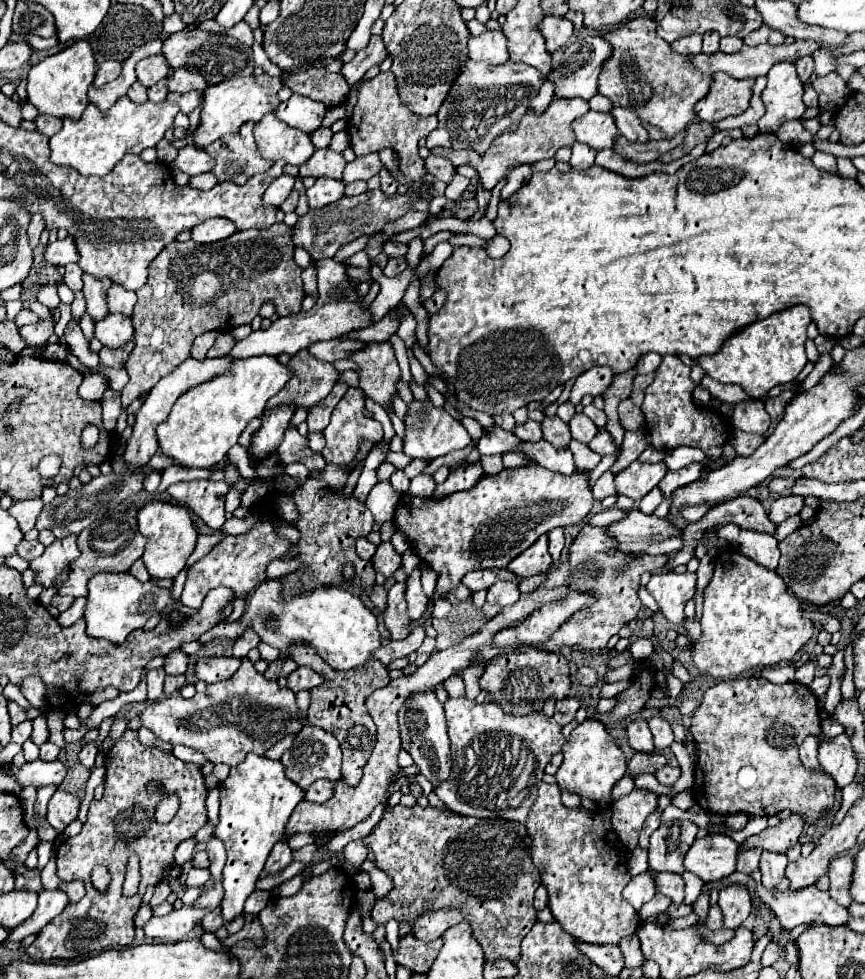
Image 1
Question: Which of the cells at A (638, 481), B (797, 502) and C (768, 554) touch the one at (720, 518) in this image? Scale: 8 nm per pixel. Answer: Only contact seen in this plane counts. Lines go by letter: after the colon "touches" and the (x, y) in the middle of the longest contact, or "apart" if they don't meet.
A: apart
B: touches (770, 520)
C: touches (759, 530)

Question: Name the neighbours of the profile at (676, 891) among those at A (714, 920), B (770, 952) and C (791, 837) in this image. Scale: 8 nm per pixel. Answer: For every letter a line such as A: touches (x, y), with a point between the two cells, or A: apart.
A: apart
B: apart
C: apart

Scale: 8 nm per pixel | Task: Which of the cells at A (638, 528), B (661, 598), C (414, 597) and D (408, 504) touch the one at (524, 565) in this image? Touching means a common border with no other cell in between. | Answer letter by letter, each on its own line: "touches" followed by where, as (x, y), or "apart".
A: apart
B: apart
C: apart
D: touches (527, 548)

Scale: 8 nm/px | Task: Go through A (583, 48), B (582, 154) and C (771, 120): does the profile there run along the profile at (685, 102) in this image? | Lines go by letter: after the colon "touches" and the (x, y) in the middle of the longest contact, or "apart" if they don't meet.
A: touches (607, 60)
B: apart
C: apart

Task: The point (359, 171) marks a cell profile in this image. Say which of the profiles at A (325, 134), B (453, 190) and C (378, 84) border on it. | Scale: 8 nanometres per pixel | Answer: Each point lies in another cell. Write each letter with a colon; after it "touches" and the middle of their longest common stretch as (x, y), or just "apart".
A: apart
B: apart
C: touches (367, 154)

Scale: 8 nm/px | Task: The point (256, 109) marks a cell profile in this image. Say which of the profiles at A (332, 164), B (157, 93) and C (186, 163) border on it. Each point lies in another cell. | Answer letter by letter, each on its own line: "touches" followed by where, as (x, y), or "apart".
A: apart
B: apart
C: touches (195, 145)

